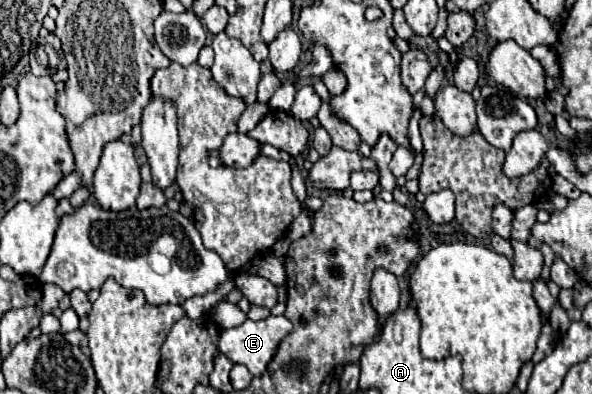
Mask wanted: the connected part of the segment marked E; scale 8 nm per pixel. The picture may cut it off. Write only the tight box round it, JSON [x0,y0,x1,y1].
[218,317,292,375]

